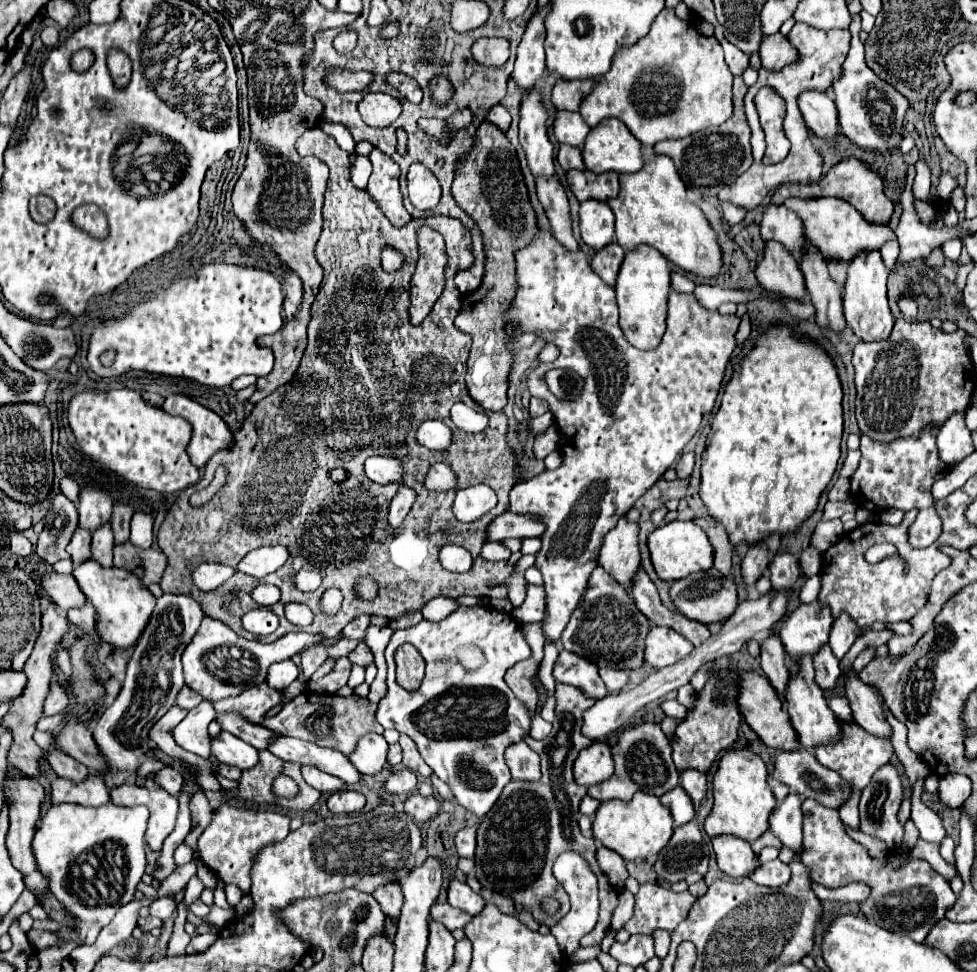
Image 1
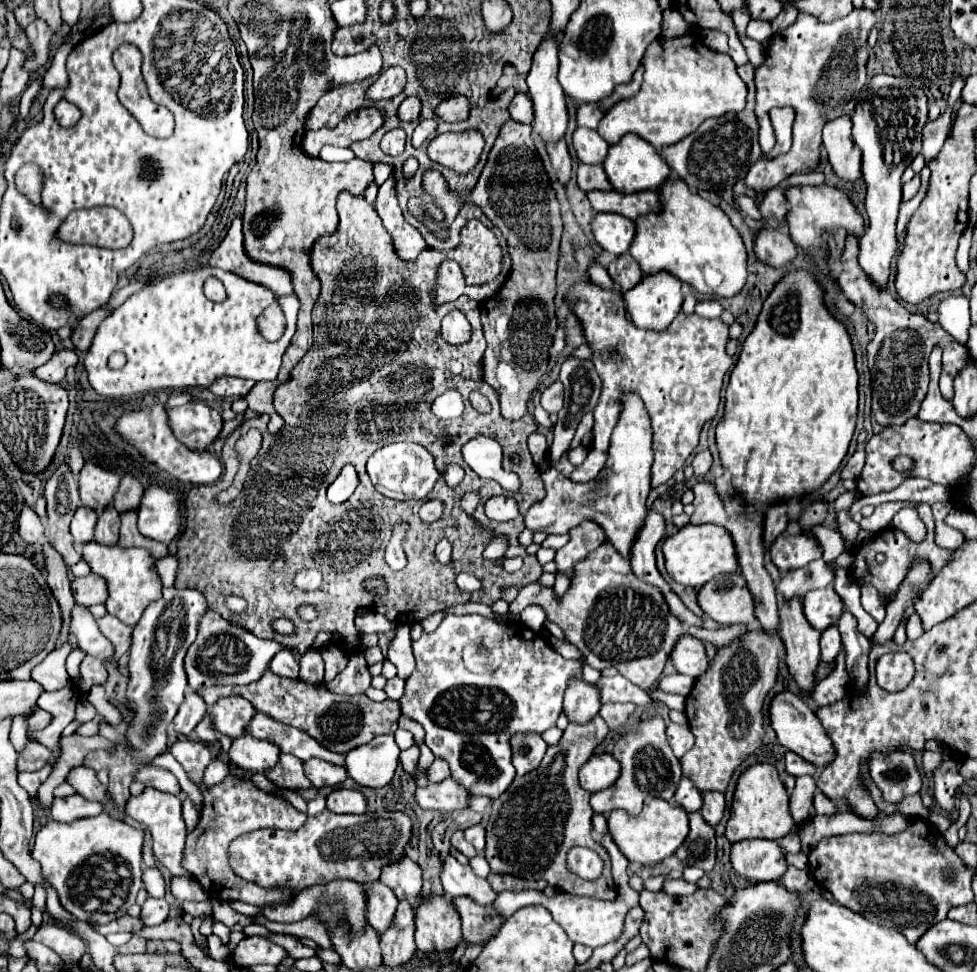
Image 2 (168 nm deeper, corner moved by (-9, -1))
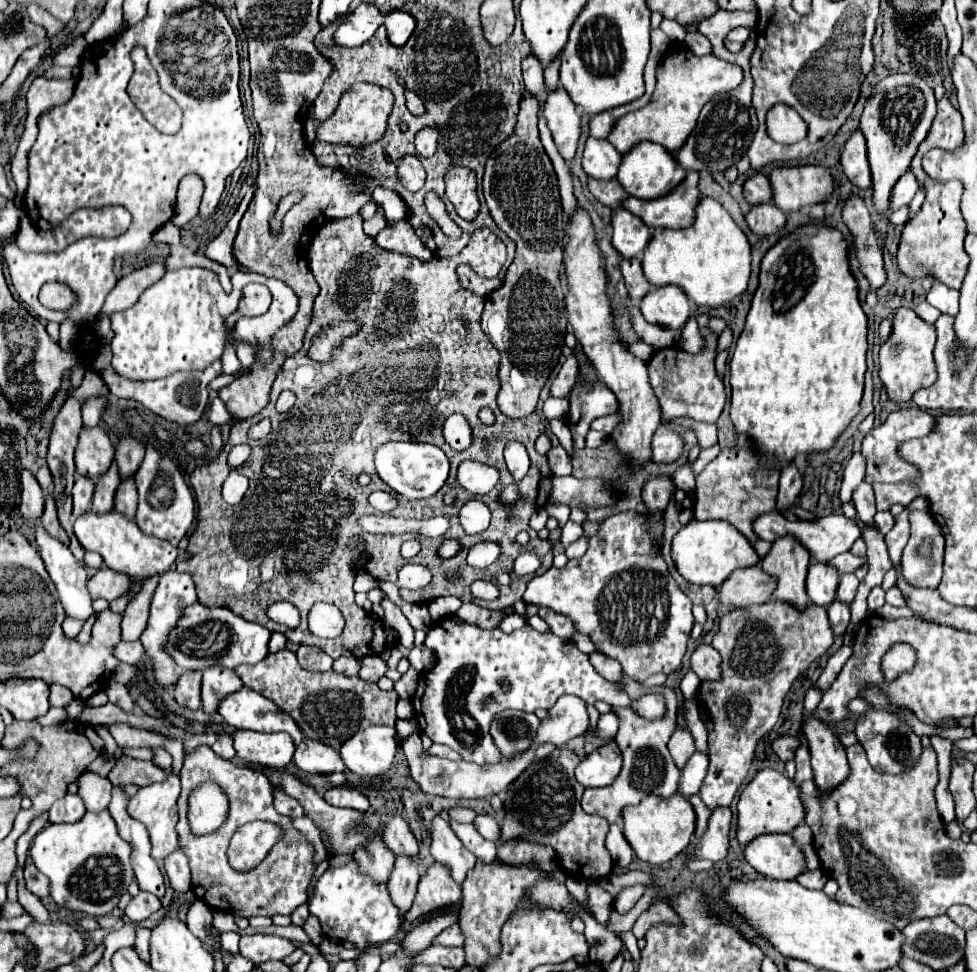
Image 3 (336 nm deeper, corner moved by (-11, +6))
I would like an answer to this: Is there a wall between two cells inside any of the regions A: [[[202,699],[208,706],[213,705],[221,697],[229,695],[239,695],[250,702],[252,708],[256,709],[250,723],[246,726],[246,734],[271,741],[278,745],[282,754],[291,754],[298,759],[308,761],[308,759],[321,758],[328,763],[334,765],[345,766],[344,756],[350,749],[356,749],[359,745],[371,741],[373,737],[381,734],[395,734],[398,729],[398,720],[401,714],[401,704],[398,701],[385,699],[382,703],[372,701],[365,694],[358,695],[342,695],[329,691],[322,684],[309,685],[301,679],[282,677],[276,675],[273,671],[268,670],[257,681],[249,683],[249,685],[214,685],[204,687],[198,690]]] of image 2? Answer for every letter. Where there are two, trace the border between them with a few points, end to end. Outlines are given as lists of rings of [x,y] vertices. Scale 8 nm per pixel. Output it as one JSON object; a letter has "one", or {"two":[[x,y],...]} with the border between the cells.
{"A":{"two":[[256,711],[260,710],[276,720],[300,728],[322,746],[343,756]]}}

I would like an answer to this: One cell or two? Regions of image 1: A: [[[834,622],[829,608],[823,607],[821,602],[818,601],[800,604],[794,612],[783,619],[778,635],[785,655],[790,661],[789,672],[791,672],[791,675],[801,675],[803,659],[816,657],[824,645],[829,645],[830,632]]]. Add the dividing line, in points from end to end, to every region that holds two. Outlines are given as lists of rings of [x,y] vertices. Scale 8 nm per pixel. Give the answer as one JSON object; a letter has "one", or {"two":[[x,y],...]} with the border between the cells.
{"A":"one"}

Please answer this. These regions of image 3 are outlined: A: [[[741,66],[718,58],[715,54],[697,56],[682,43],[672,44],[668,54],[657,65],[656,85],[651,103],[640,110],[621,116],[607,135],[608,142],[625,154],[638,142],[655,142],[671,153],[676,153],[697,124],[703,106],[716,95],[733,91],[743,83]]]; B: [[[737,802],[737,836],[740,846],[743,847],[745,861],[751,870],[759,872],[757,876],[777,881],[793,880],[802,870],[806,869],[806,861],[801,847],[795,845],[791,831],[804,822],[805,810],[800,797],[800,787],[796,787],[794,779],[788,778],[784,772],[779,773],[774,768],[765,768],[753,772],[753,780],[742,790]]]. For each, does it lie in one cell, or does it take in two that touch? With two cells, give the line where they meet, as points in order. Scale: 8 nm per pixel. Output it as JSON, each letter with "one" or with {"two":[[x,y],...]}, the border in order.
{"A":"one","B":{"two":[[790,833],[762,833],[753,837],[743,847]]}}

